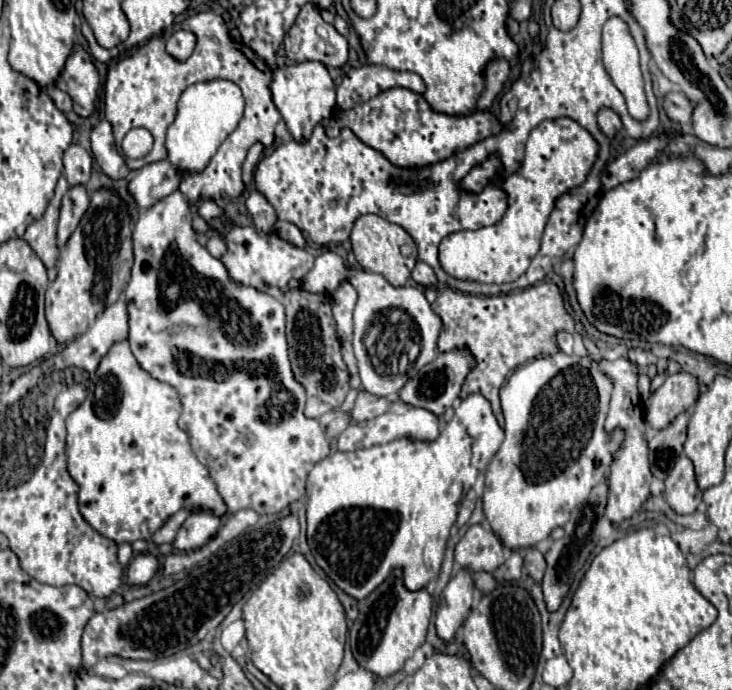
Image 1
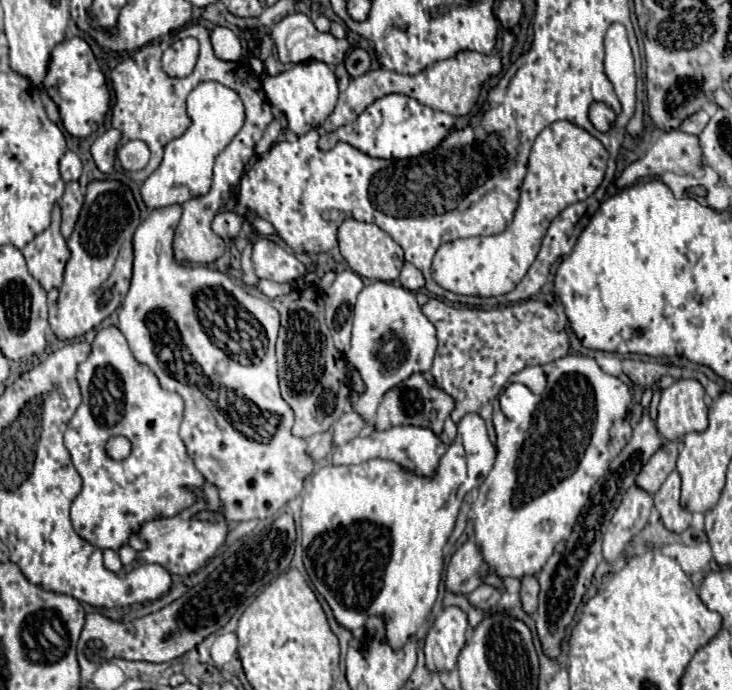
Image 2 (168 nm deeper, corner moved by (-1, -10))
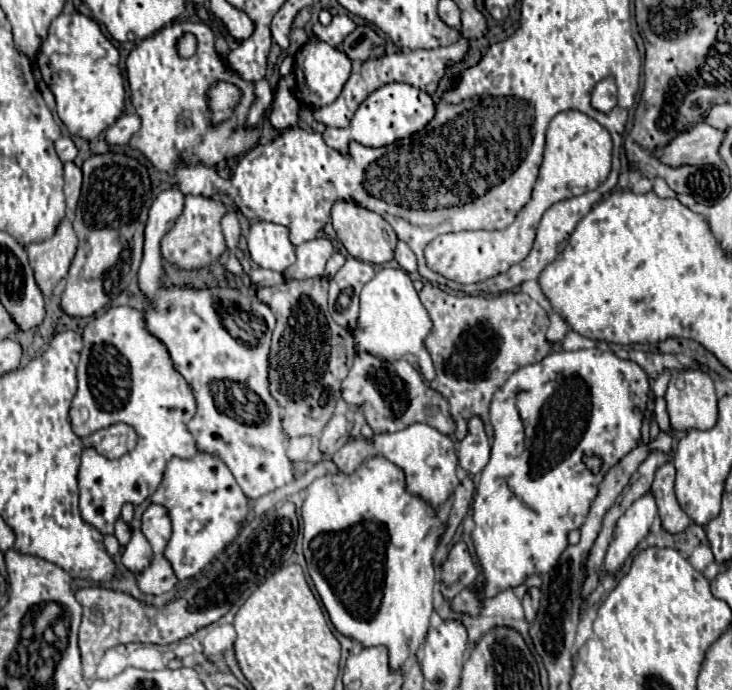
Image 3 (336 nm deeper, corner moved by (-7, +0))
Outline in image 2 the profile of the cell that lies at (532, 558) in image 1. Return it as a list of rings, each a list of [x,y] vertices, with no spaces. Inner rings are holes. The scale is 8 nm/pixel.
[[[525,576],[521,580],[521,604],[527,614],[533,614],[537,610],[537,594],[539,594],[539,584],[535,576]]]

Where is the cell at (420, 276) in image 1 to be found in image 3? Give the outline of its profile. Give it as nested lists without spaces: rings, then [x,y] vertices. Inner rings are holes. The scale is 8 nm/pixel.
[[[399,242],[399,244],[397,244],[395,260],[397,260],[399,266],[401,266],[403,270],[407,270],[409,274],[417,274],[417,258],[415,258],[413,250],[411,250],[405,242]]]

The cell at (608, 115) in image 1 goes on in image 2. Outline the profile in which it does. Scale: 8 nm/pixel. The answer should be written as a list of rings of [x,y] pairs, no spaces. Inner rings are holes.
[[[593,102],[589,108],[589,120],[599,132],[607,132],[615,122],[615,112],[603,102]]]

